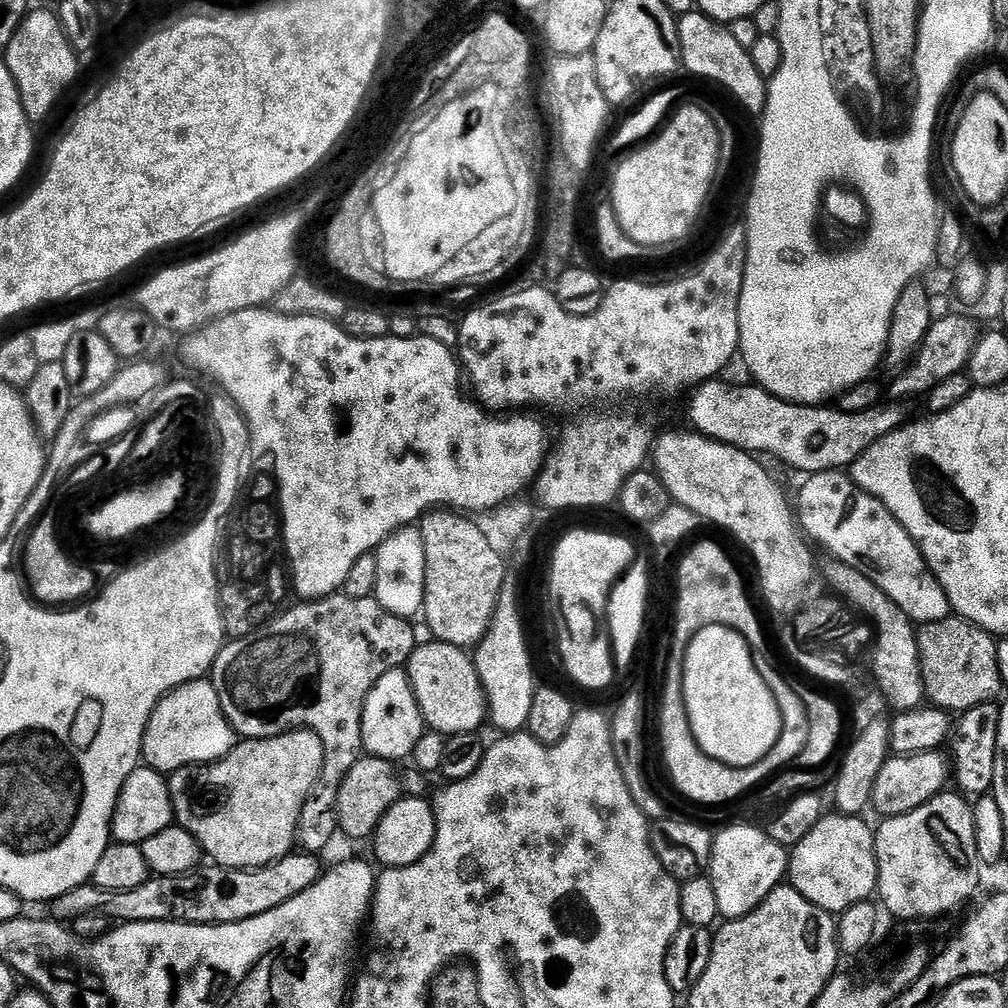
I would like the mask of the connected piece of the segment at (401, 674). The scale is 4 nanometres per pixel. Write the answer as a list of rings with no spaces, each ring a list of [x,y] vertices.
[[[397,670],[382,674],[370,690],[362,710],[362,734],[360,742],[363,751],[369,756],[377,756],[393,762],[407,761],[414,746],[424,737],[426,725],[424,715],[414,698],[407,671]]]

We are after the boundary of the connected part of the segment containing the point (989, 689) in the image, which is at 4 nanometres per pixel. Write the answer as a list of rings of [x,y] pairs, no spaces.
[[[949,618],[923,625],[919,629],[916,641],[920,651],[924,695],[929,705],[942,708],[949,714],[963,714],[969,712],[974,706],[990,704],[997,699],[996,695],[1002,691],[1002,685],[998,674],[997,641],[991,632],[982,630],[968,620]]]

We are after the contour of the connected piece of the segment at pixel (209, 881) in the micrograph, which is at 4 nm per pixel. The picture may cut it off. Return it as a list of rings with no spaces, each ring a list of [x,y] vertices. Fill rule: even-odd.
[[[303,850],[293,851],[264,868],[222,868],[201,866],[194,872],[181,876],[153,875],[142,886],[134,890],[107,892],[95,886],[75,888],[51,901],[51,919],[57,922],[71,922],[87,916],[107,916],[109,921],[120,924],[134,922],[182,922],[183,924],[233,924],[282,902],[290,902],[302,890],[310,890],[322,875],[322,867],[315,855]]]

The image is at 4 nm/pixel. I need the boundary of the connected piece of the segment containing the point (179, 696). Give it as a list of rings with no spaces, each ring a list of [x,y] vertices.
[[[205,678],[203,680],[191,680],[182,686],[173,688],[171,692],[167,692],[157,703],[156,708],[150,714],[150,722],[146,726],[146,734],[144,735],[144,750],[142,753],[142,760],[147,767],[154,769],[155,772],[161,774],[171,774],[177,772],[180,768],[190,768],[194,764],[210,764],[215,761],[221,760],[223,756],[228,755],[228,751],[237,743],[237,733],[233,732],[232,724],[226,718],[226,714],[222,710],[222,702],[218,698],[218,690],[212,684],[211,679]]]

